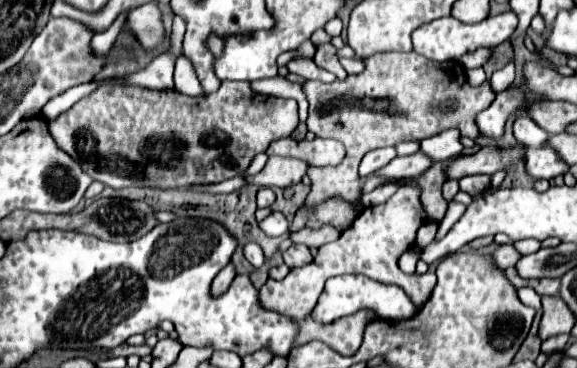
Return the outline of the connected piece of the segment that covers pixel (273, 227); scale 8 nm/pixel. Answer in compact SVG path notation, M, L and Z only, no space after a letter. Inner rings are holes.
M273 212L263 222L259 222L259 226L267 236L283 236L285 232L289 232L289 220L283 212Z

